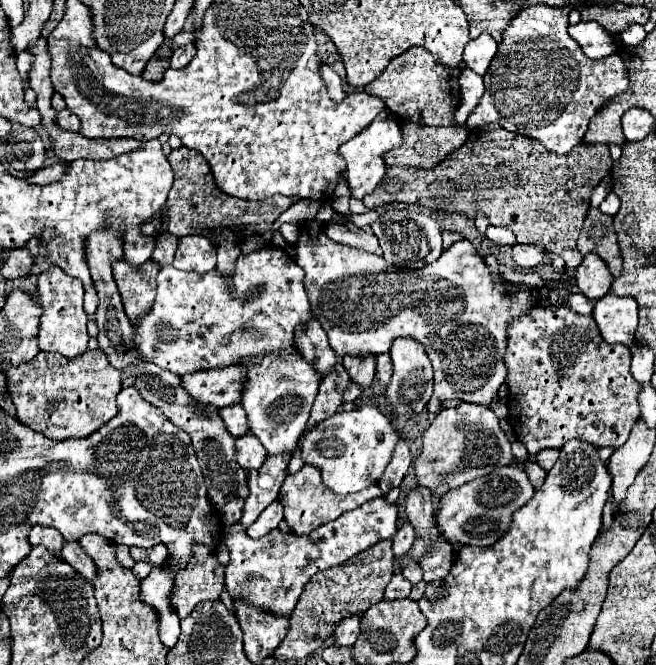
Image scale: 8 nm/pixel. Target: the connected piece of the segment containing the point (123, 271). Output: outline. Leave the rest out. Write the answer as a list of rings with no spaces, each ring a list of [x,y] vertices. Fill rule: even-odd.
[[[125,259],[113,263],[113,277],[123,297],[125,313],[131,321],[137,321],[151,309],[155,299],[155,277],[159,265],[155,261],[147,261],[143,265],[129,265]]]

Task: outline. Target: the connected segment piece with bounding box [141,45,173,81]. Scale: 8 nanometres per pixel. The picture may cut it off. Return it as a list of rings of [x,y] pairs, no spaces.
[[[163,45],[155,57],[147,63],[145,71],[143,71],[143,79],[149,79],[149,81],[159,81],[163,77],[163,73],[169,69],[169,59],[171,59],[171,47],[169,45]]]

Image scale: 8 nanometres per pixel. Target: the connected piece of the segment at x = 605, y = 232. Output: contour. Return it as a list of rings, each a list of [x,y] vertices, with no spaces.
[[[589,209],[585,217],[585,225],[577,239],[577,249],[583,255],[597,253],[607,263],[613,277],[619,277],[623,259],[621,259],[617,235],[613,229],[613,217],[601,213],[599,209]]]

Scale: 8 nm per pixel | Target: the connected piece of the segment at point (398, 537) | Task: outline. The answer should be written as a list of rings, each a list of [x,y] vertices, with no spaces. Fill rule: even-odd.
[[[407,521],[405,525],[401,525],[399,529],[397,529],[397,533],[395,533],[395,537],[393,537],[393,553],[395,553],[395,557],[407,557],[407,551],[411,549],[411,545],[413,545],[413,541],[415,541],[415,529],[413,529],[413,525]]]

